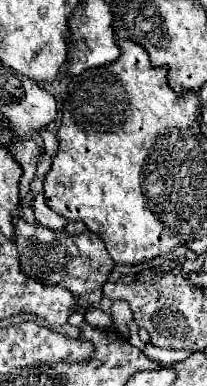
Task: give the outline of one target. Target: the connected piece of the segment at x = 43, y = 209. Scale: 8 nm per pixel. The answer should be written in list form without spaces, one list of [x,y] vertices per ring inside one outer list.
[[[38,194],[34,200],[32,200],[32,210],[34,210],[34,216],[36,220],[46,226],[46,228],[52,228],[52,230],[62,230],[66,226],[66,218],[52,212],[46,202],[44,202],[44,194]]]

